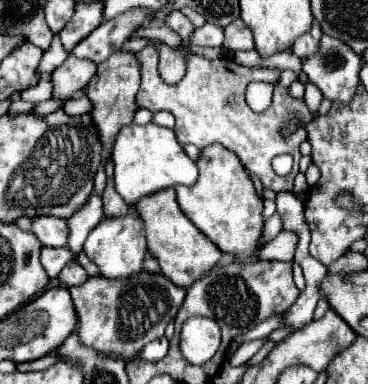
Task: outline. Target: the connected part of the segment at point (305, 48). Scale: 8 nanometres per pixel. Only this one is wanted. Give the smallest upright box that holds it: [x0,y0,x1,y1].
[293,21,321,57]

